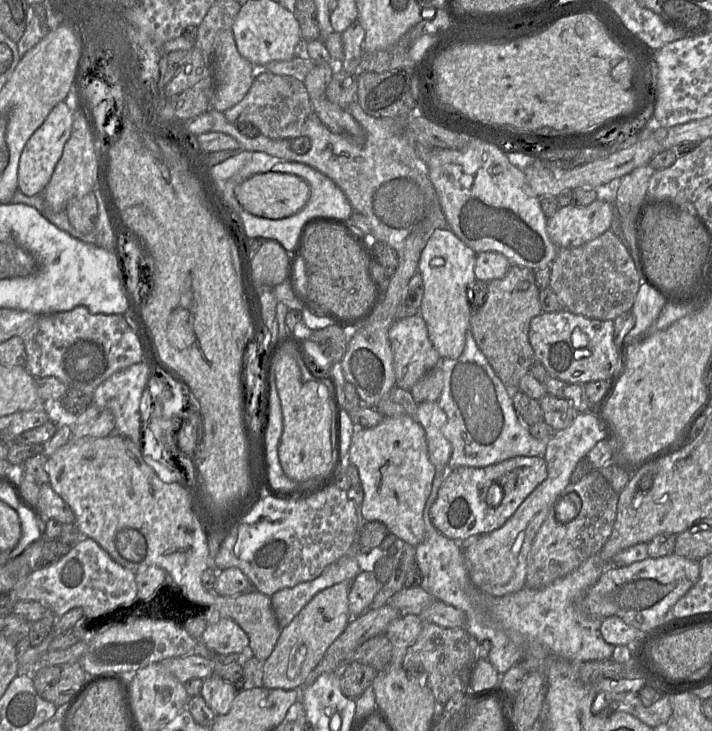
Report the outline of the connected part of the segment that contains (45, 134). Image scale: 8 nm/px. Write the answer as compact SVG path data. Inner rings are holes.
M65 101L59 102L27 141L18 167L18 189L26 196L41 194L49 183L55 166L62 156L64 146L71 136L73 120L72 106L68 106Z

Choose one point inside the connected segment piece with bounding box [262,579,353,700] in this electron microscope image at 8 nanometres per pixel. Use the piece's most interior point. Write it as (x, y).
(301, 645)

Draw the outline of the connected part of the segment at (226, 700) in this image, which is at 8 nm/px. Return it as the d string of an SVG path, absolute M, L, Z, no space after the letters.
M211 675L204 679L200 695L216 715L226 714L238 693L236 685Z

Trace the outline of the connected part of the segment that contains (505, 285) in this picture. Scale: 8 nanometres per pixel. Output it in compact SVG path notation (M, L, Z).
M511 266L504 277L488 283L488 296L484 305L472 309L470 329L477 346L495 374L512 391L517 390L520 380L529 373L529 367L535 359L528 335L530 321L542 313L539 292L533 270Z

